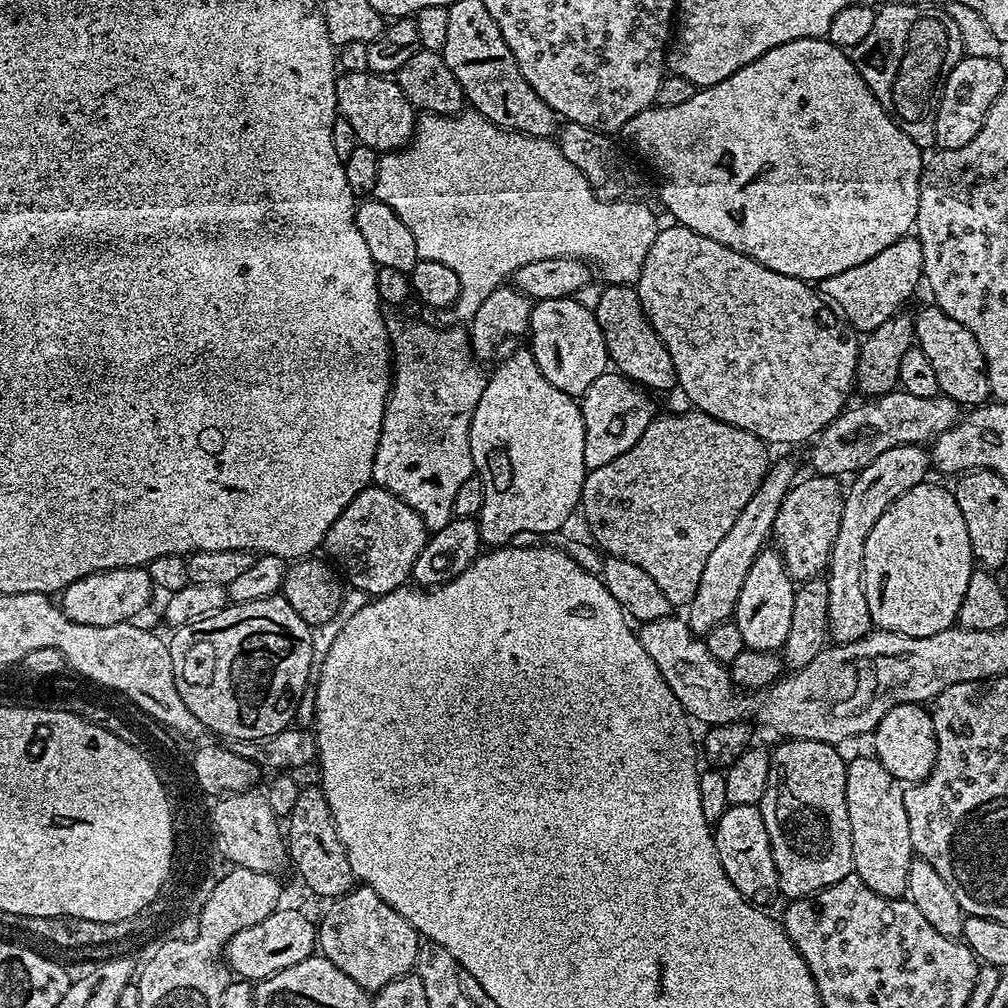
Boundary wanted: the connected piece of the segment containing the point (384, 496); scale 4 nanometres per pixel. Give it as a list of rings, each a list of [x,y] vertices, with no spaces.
[[[369,486],[338,514],[322,548],[328,551],[327,559],[339,569],[345,581],[349,580],[351,587],[375,598],[409,583],[414,562],[418,562],[418,554],[422,554],[429,535],[420,515],[405,500],[385,488]]]

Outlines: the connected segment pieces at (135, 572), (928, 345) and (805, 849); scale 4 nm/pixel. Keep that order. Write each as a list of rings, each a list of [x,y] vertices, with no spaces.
[[[147,567],[115,568],[86,574],[78,578],[78,582],[70,582],[70,586],[59,593],[58,606],[66,618],[82,622],[82,626],[114,626],[135,621],[136,615],[151,602],[152,595],[154,589]]]
[[[929,306],[920,313],[915,313],[916,334],[915,347],[930,358],[934,365],[934,375],[938,377],[941,396],[949,396],[955,404],[961,406],[980,406],[992,396],[990,378],[986,370],[986,362],[974,334],[962,326],[962,322],[954,322],[950,314],[941,308]]]
[[[789,739],[780,743],[784,744],[771,749],[766,794],[762,794],[758,807],[766,822],[766,834],[770,834],[779,895],[788,900],[800,900],[803,896],[814,896],[823,888],[834,886],[834,882],[842,882],[842,878],[853,875],[854,846],[850,838],[850,814],[846,810],[848,765],[845,757],[840,757],[841,749],[835,744]]]

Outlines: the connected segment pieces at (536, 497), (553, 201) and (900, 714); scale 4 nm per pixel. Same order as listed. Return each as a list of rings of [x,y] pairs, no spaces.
[[[517,347],[503,357],[493,368],[496,369],[493,370],[492,376],[490,372],[490,375],[485,379],[482,398],[478,398],[478,406],[474,406],[474,418],[470,422],[472,466],[475,475],[480,477],[482,486],[486,486],[486,502],[482,502],[482,510],[478,517],[480,538],[489,549],[511,545],[515,541],[512,539],[519,532],[537,532],[538,535],[544,536],[547,532],[558,531],[571,518],[572,511],[577,511],[580,508],[580,495],[586,475],[584,467],[584,451],[586,450],[584,410],[578,403],[577,397],[558,390],[558,386],[550,386],[550,382],[546,382],[546,374],[542,374],[542,370],[538,370],[538,362],[534,362],[534,354],[527,347]]]
[[[465,110],[459,116],[421,115],[416,121],[416,130],[412,134],[412,139],[403,148],[397,148],[394,152],[386,152],[380,156],[378,182],[374,182],[374,190],[371,195],[375,199],[386,202],[386,206],[390,206],[390,210],[394,210],[394,214],[398,214],[398,218],[402,218],[402,222],[406,222],[406,230],[410,230],[410,234],[414,234],[414,246],[419,259],[442,262],[444,265],[450,266],[450,270],[454,270],[454,274],[458,274],[460,293],[450,309],[450,315],[456,319],[453,320],[456,322],[472,321],[474,314],[478,314],[478,306],[482,306],[482,301],[490,295],[490,290],[499,288],[519,268],[526,266],[526,262],[542,262],[546,258],[574,258],[584,261],[599,275],[601,272],[600,276],[608,284],[635,285],[636,279],[642,274],[642,262],[646,262],[646,254],[650,254],[650,246],[654,246],[654,238],[658,231],[655,214],[646,205],[635,204],[635,199],[600,200],[596,196],[595,190],[592,189],[588,178],[581,170],[578,170],[577,166],[568,162],[560,152],[559,143],[543,136],[527,136],[521,132],[511,132],[508,128],[490,122],[482,113],[475,110]]]
[[[899,704],[894,706],[878,722],[874,735],[871,737],[874,755],[894,778],[905,785],[916,784],[924,780],[930,774],[930,770],[936,761],[938,742],[934,734],[934,722],[931,711],[924,704]]]

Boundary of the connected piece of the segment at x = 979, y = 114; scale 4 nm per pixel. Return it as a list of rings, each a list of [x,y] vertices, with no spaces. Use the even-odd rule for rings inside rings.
[[[963,55],[954,70],[950,70],[944,80],[944,87],[940,90],[938,114],[934,122],[937,149],[958,150],[958,146],[966,146],[966,142],[971,142],[974,134],[982,130],[982,122],[986,122],[986,114],[990,114],[994,98],[998,98],[998,94],[1002,94],[1006,86],[1004,68],[1000,63],[997,58]]]

